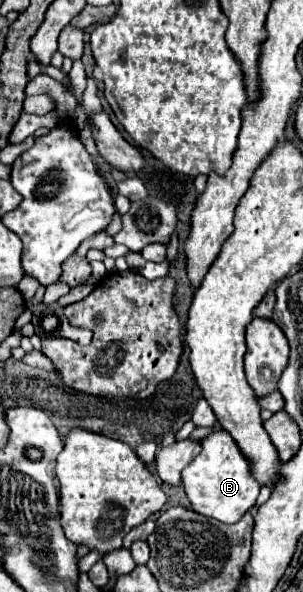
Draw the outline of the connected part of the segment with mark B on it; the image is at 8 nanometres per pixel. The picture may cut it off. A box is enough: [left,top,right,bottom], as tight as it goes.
[182,429,260,523]

